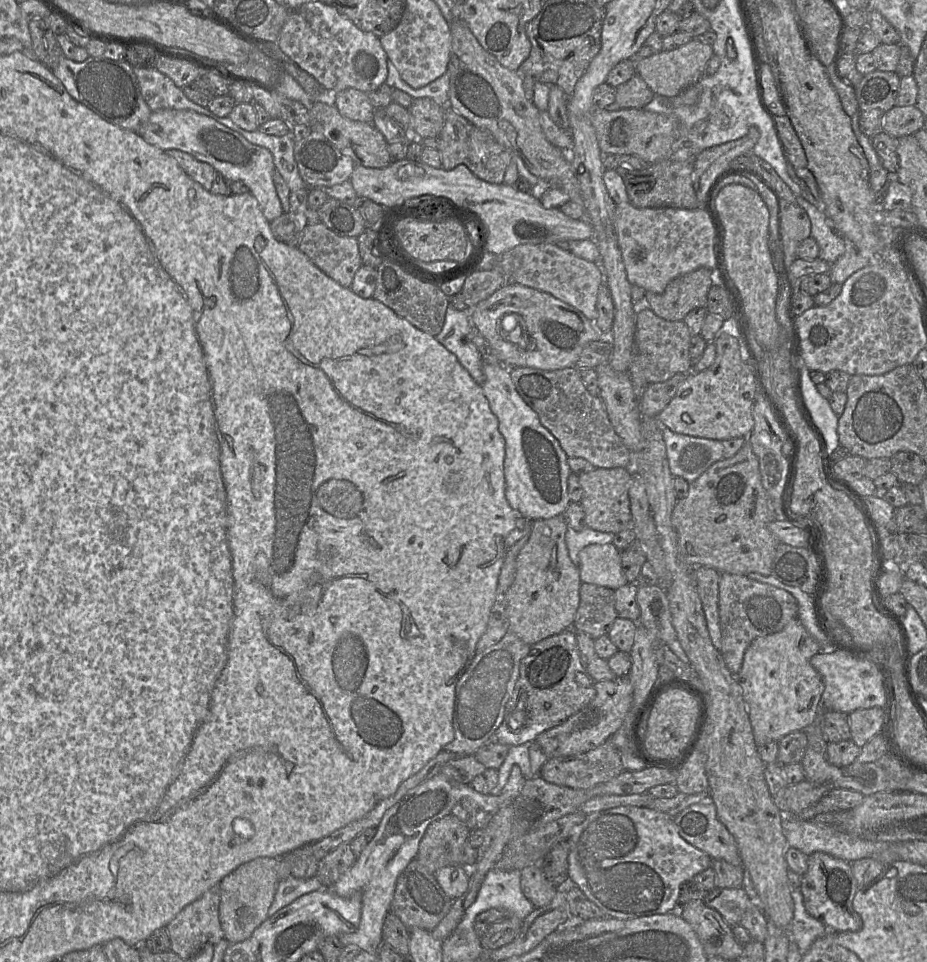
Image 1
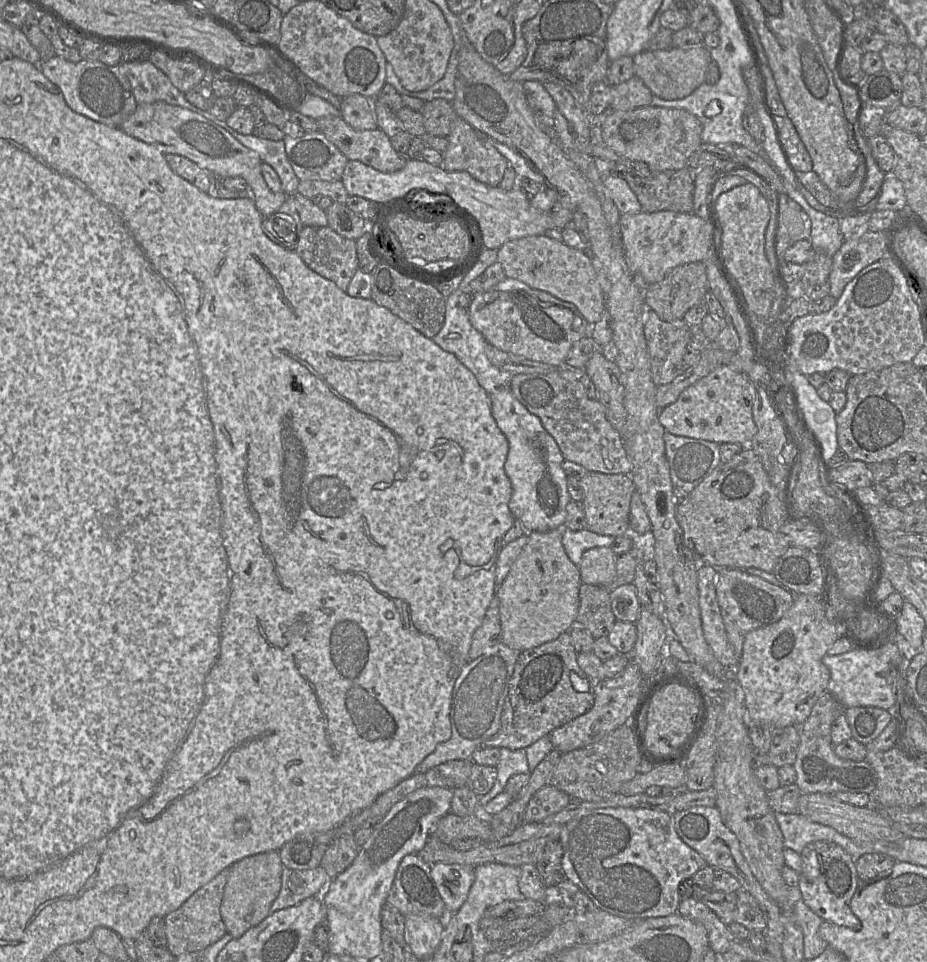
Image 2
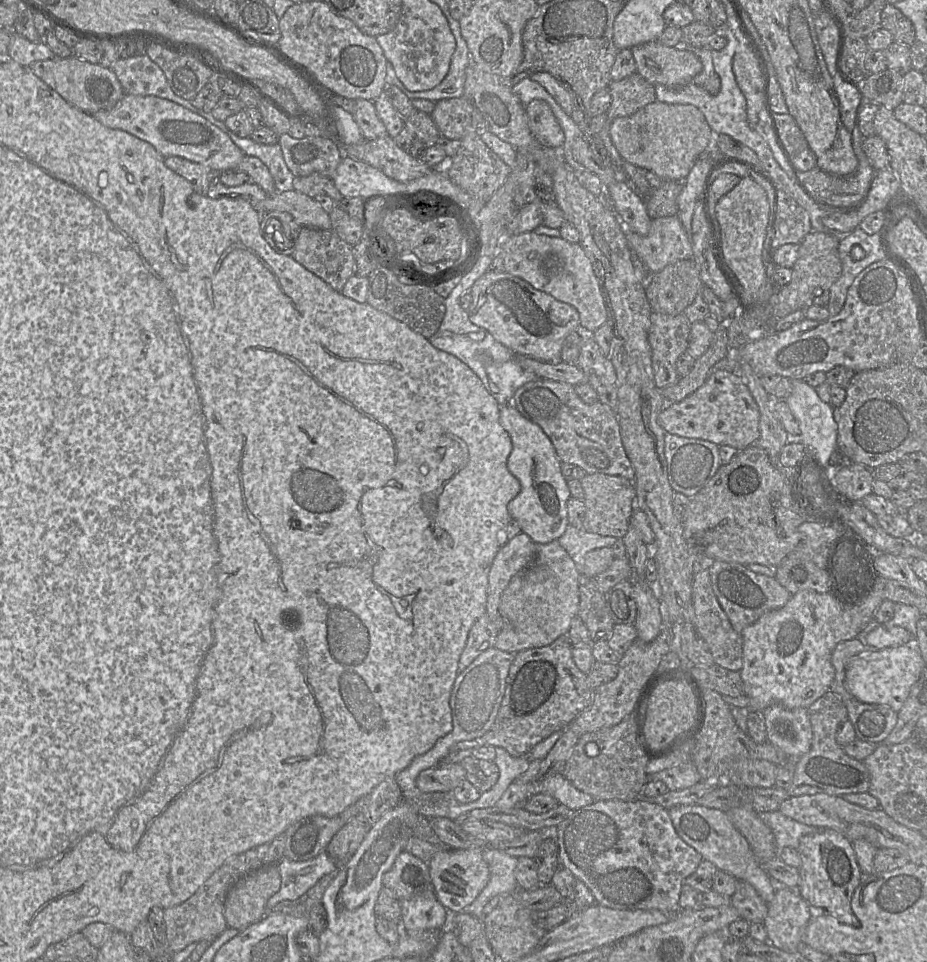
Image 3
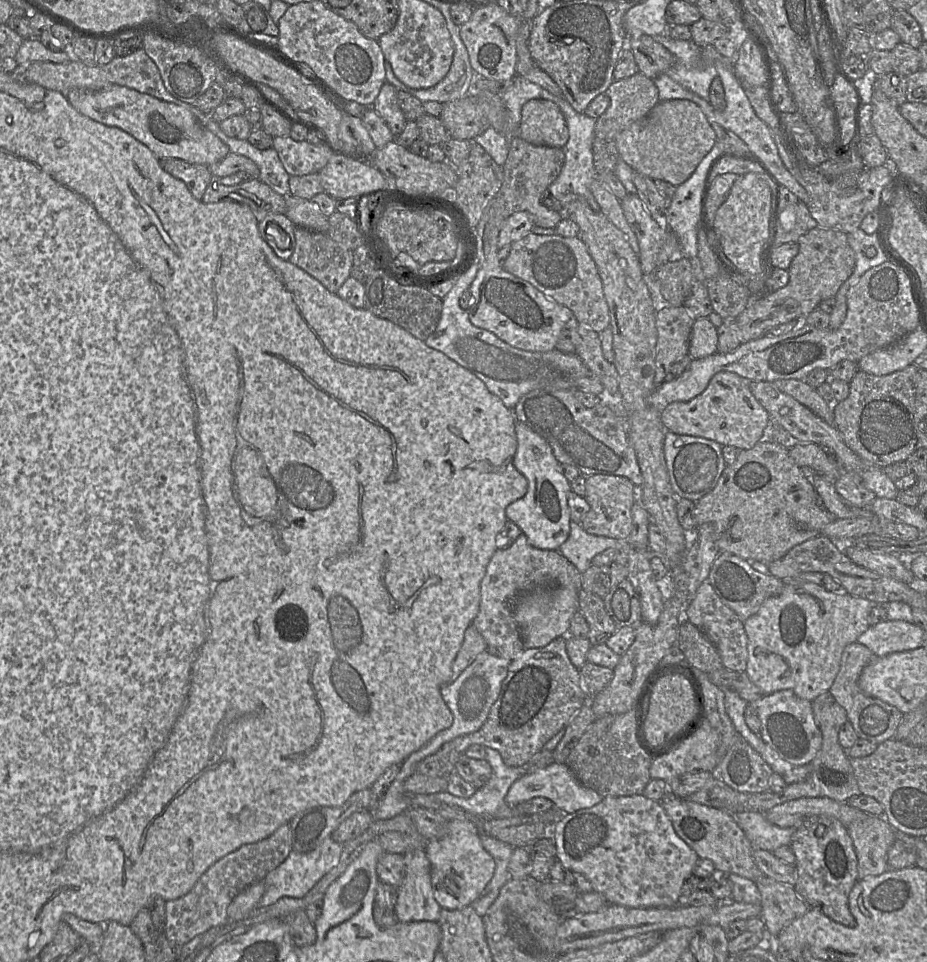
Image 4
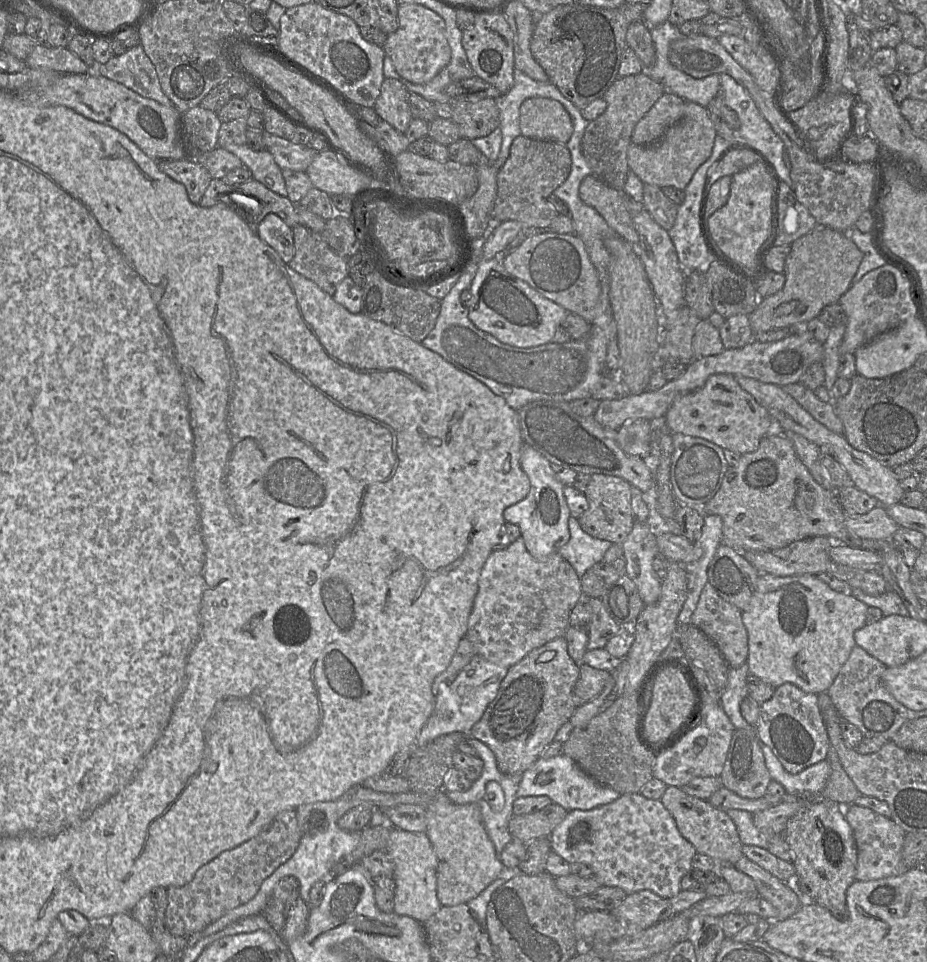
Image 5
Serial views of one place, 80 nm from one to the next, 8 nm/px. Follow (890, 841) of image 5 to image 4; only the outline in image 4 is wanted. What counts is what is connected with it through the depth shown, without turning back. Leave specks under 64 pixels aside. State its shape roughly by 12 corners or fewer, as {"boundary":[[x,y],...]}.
{"boundary":[[868,815],[847,829],[858,879],[887,872],[897,832]]}

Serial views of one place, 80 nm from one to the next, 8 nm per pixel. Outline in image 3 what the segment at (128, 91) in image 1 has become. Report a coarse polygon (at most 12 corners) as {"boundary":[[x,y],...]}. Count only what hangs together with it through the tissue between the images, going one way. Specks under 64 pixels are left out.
{"boundary":[[75,57],[30,71],[87,114],[125,94],[110,68]]}

